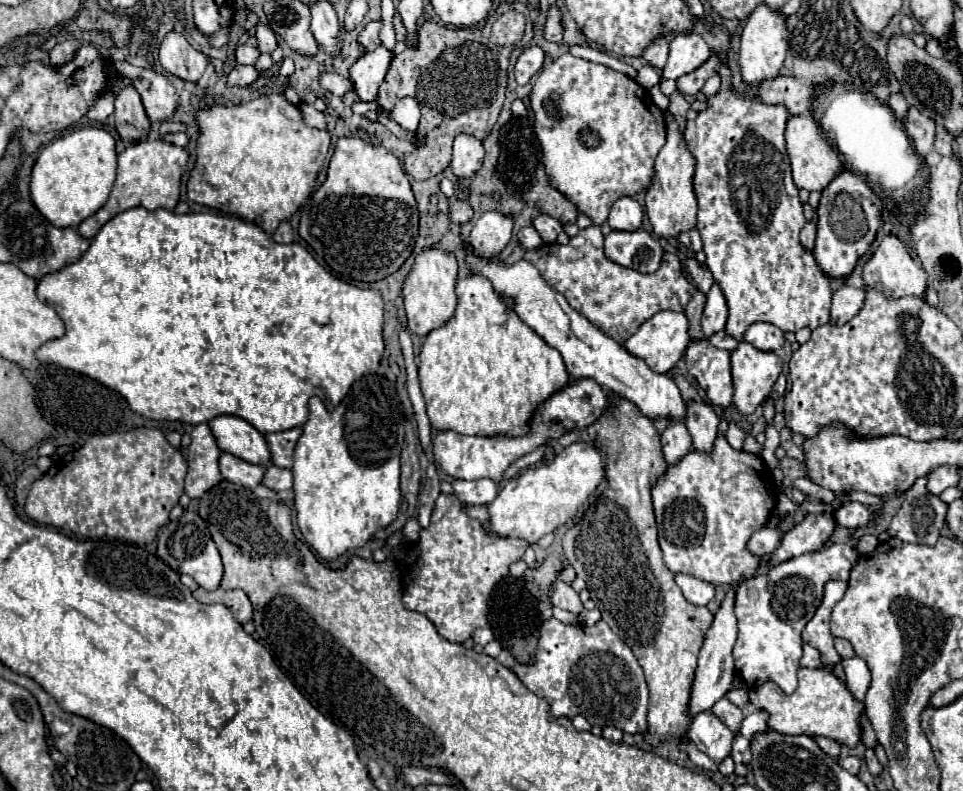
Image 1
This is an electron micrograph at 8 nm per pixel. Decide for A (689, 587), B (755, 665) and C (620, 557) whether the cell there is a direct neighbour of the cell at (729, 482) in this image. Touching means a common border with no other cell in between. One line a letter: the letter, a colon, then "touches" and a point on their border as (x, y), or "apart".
A: touches (698, 577)
B: touches (750, 577)
C: touches (656, 523)

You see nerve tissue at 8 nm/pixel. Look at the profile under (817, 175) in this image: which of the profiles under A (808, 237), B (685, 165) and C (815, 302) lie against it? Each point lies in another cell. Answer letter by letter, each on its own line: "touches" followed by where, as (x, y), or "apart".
A: apart
B: apart
C: touches (788, 155)

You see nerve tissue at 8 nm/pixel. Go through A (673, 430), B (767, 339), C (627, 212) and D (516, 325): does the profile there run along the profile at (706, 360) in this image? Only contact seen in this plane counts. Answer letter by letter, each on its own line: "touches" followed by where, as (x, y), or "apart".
A: apart
B: apart
C: apart
D: apart

